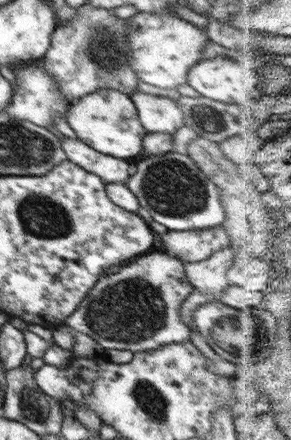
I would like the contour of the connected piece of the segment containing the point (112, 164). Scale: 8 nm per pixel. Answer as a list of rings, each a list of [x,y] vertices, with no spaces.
[[[63,137],[60,139],[66,159],[76,163],[78,167],[98,175],[105,184],[126,183],[130,175],[130,167],[125,159],[104,155],[86,145],[78,138]]]

